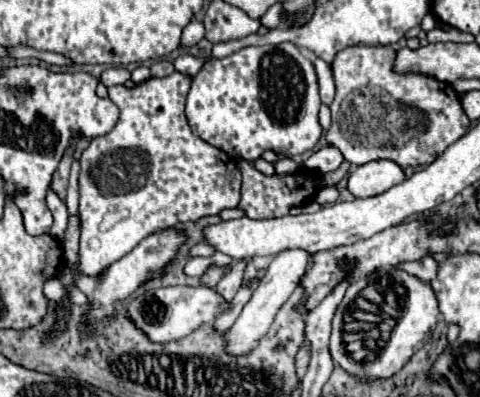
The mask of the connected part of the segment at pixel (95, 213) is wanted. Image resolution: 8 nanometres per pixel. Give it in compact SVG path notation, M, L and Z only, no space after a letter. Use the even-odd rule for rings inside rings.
M172 72L164 78L150 78L130 90L126 86L108 88L108 98L120 108L120 122L112 132L94 138L80 156L80 272L96 276L104 266L120 260L124 254L134 250L140 240L156 230L170 228L178 222L194 222L202 216L238 206L240 170L236 160L196 136L186 122L184 104L190 84L192 76ZM114 150L136 150L138 154L112 154Z

